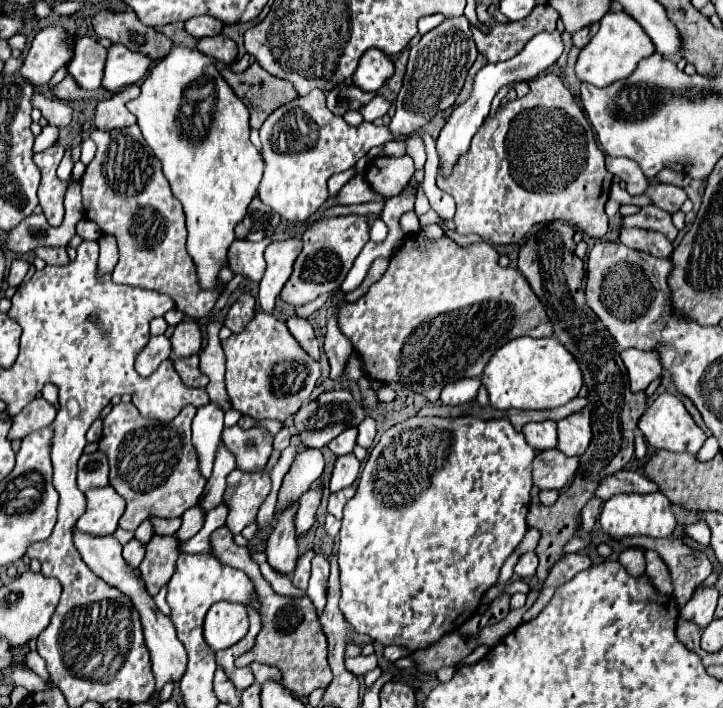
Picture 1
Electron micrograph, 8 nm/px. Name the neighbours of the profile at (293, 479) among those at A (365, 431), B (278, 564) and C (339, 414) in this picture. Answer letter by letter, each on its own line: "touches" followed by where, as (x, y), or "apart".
A: apart
B: touches (287, 506)
C: touches (310, 447)

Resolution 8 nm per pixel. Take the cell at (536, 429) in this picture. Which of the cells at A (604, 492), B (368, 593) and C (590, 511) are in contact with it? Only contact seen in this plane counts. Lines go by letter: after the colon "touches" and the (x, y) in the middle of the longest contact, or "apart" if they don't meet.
A: apart
B: touches (527, 442)
C: apart

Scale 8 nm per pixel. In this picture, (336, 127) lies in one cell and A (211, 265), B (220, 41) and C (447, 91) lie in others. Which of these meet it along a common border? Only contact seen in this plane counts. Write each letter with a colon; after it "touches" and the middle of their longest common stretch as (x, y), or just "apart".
A: touches (262, 175)
B: apart
C: touches (390, 132)

